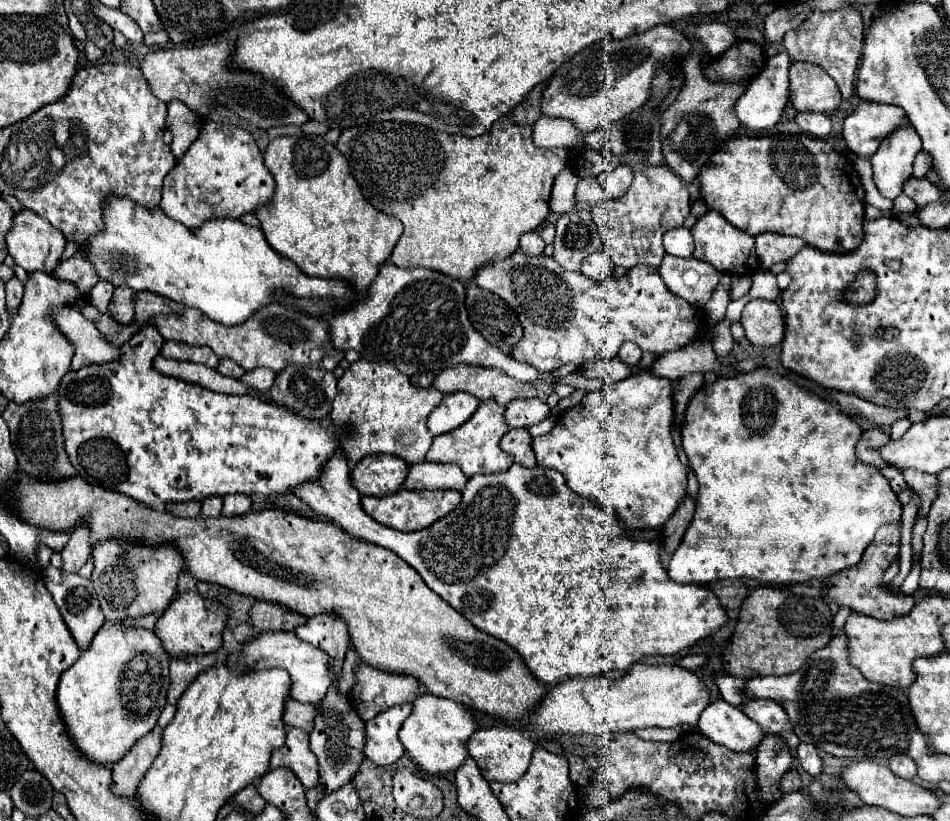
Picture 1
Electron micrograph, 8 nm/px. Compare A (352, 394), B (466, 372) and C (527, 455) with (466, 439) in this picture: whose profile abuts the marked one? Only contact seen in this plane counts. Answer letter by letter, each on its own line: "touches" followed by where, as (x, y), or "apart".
A: touches (429, 447)
B: touches (493, 400)
C: touches (503, 450)

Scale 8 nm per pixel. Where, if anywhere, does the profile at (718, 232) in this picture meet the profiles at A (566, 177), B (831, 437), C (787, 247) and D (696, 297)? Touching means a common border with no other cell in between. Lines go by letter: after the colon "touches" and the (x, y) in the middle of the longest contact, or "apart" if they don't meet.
A: apart
B: apart
C: touches (756, 252)
D: touches (709, 264)

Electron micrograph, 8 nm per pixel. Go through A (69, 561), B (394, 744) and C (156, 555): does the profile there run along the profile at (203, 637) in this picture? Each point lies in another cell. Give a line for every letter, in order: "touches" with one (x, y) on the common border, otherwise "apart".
A: apart
B: apart
C: touches (169, 603)

